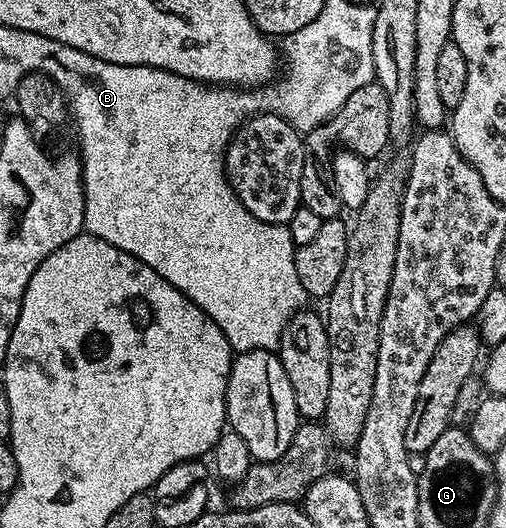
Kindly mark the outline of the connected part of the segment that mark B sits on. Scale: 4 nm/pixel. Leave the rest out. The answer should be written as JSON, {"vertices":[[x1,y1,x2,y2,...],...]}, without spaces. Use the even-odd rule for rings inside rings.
{"vertices":[[308,22,308,24,310,32,306,32,306,26,300,26,300,30,296,30,290,36,285,37,286,60,290,63,290,73,283,80,275,79,273,82,267,83,265,86,255,87,253,90,247,90,242,86,215,86,210,82,189,80,180,74,169,72,163,68,149,68,146,64,144,66,109,64,75,48,72,48,70,65,62,72,60,84,68,93,68,104,72,109,73,118,75,116,78,119,78,136,82,139,80,156,84,161,84,179,86,181,85,231,91,236,112,242,117,248,132,254,148,266,152,266,152,270,156,270,156,274,160,274,160,278,164,278,168,282,172,282,172,286,182,289,183,294,189,300,196,302,220,326,220,330,228,338,231,349,238,354,244,352,273,353,281,344,284,330,291,320,307,307,308,297,304,286,300,286,300,274,296,274,296,262,294,261,296,245,289,227,284,224,260,222,256,219,244,206,244,202,238,196,229,175,224,174,226,154,230,151,230,146,235,143,237,137,234,135,237,132,239,135,243,125,259,114,278,116,297,128,299,133,311,132,312,129,322,127,327,120,333,118,344,106,344,102,348,102,348,97,355,90,360,90,358,84,354,84,354,76,350,76,350,72,338,72,338,68,334,68,334,64,326,64,326,60,314,60,314,40,322,40,322,36,330,36,330,52,334,52,334,40,338,40,338,36,334,36,334,32,322,32,322,28,318,28,318,24,312,22],[310,60,314,60,314,64,318,64,318,72,314,72,314,68,310,68],[245,300,262,300,262,308,237,308,234,305,242,304]]}

